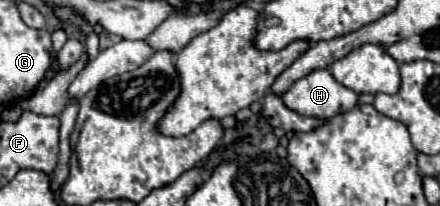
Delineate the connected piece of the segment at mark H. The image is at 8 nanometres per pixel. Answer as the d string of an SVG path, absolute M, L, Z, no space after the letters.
M327 69L311 71L281 95L283 103L307 117L327 119L357 105L357 93L343 87Z

